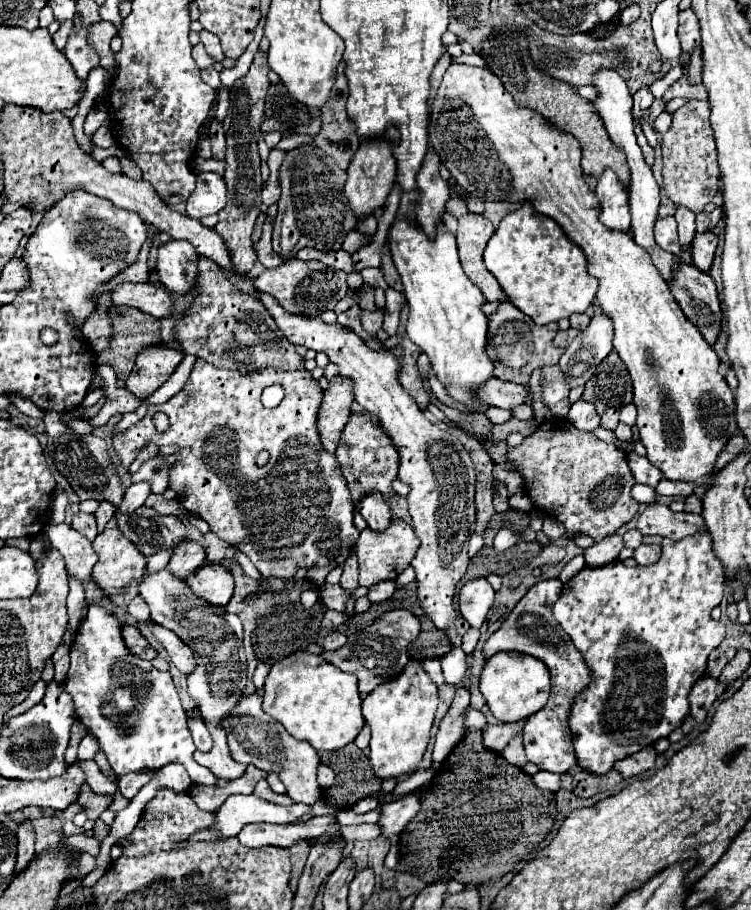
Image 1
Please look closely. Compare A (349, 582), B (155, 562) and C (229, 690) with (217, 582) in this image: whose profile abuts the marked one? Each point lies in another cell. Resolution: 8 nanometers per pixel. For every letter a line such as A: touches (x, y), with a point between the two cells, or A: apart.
A: apart
B: apart
C: touches (201, 597)

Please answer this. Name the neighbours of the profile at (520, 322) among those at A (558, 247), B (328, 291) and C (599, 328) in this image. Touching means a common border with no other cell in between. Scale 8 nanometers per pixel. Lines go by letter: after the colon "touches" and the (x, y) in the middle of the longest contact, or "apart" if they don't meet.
A: touches (529, 315)
B: apart
C: touches (561, 355)

